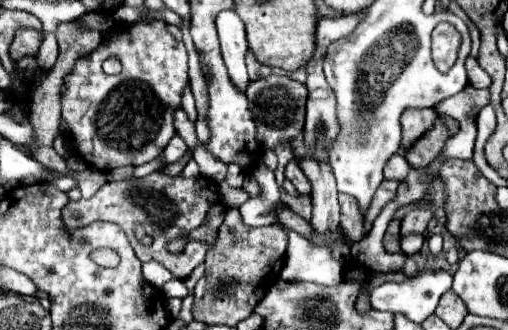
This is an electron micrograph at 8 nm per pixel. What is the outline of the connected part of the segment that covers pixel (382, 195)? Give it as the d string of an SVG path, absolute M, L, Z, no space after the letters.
M382 180L382 184L378 186L378 190L374 194L374 200L372 200L372 204L370 204L370 208L366 210L366 216L364 216L364 230L366 230L366 234L370 232L372 222L380 214L380 210L396 196L398 184L400 184L398 180Z

